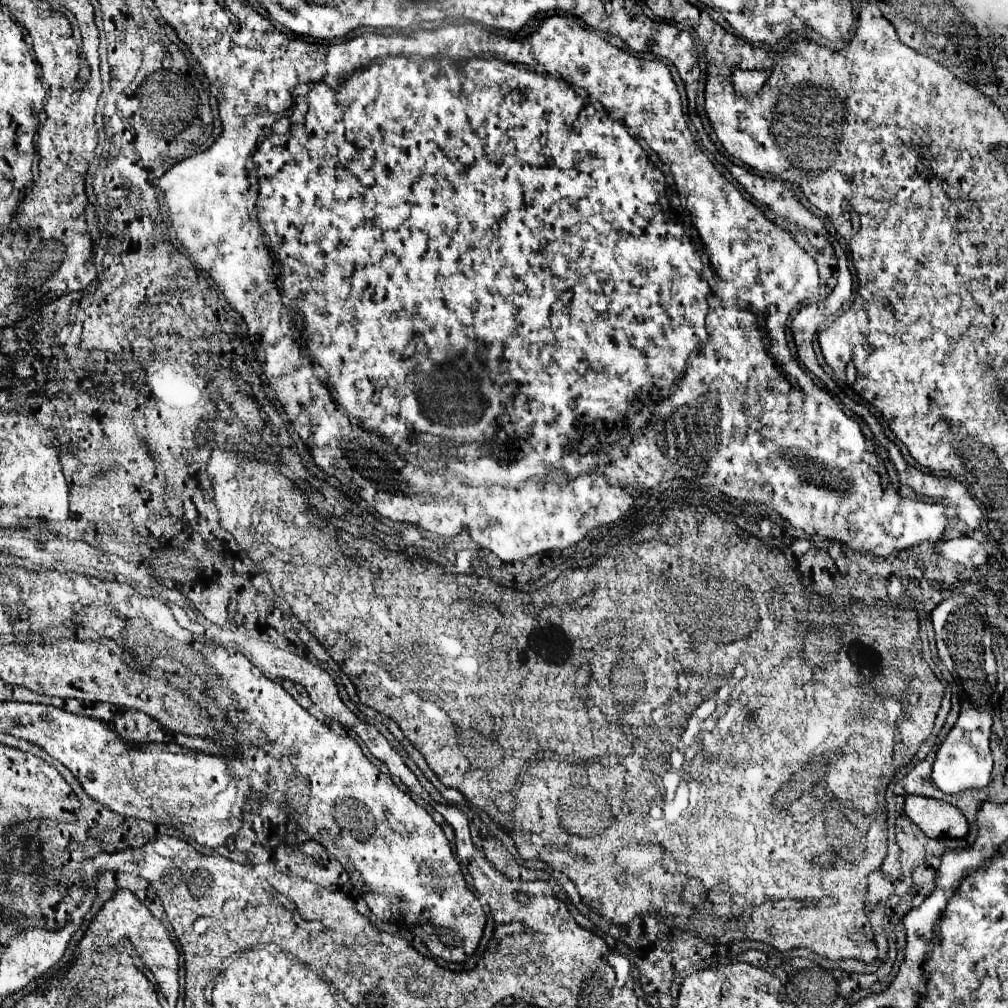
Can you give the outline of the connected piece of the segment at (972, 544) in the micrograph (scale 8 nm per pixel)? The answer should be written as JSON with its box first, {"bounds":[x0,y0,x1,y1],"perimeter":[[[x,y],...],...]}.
{"bounds":[934,537,986,567],"perimeter":[[[956,537],[950,541],[938,541],[934,543],[934,551],[940,553],[944,559],[952,563],[960,563],[964,567],[986,563],[986,551],[972,537]]]}

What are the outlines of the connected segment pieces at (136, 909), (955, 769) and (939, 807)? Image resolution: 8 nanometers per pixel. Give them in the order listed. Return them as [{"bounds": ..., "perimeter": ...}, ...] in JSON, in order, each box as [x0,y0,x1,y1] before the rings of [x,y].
[{"bounds":[90,889,178,1005],"perimeter":[[[116,889],[112,899],[108,899],[102,905],[102,909],[98,911],[98,915],[92,919],[90,939],[94,935],[94,921],[100,927],[122,927],[124,937],[134,945],[134,951],[142,957],[146,967],[156,977],[158,987],[164,993],[166,1001],[170,1005],[176,1005],[176,999],[178,999],[178,949],[174,947],[174,943],[172,943],[168,931],[164,929],[164,925],[148,911],[148,907],[142,901],[138,901],[136,895],[132,895],[128,889]]]},{"bounds":[930,595,996,793],"perimeter":[[[952,595],[942,601],[932,609],[930,617],[936,631],[938,657],[960,691],[960,717],[942,741],[930,777],[944,793],[986,787],[992,775],[992,753],[988,743],[992,727],[992,695],[996,693],[996,661],[990,647],[990,625],[986,623],[982,607],[964,595]]]},{"bounds":[904,795,968,839],"perimeter":[[[908,795],[904,801],[904,813],[928,837],[962,839],[964,835],[968,835],[966,817],[960,813],[958,807],[946,801],[938,801],[922,795]]]}]

